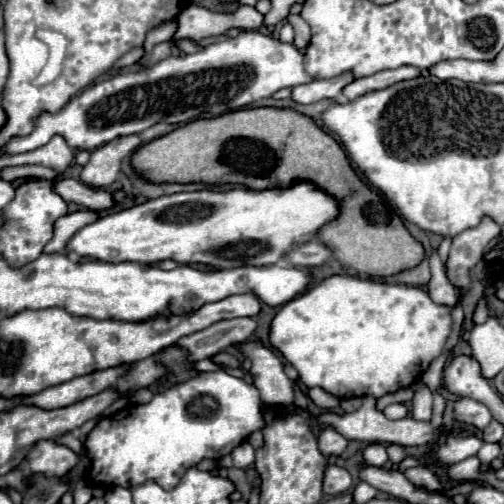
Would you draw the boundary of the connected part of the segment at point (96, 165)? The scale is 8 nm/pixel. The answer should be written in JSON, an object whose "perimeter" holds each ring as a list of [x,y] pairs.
{"perimeter":[[[140,136],[138,138],[116,138],[114,142],[100,146],[98,150],[90,154],[88,164],[82,168],[80,180],[92,188],[110,186],[120,172],[120,162],[126,156],[130,156],[138,146],[140,146]]]}

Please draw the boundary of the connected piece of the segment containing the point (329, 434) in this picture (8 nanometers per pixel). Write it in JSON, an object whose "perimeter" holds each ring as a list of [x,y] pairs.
{"perimeter":[[[324,428],[320,438],[318,438],[318,450],[328,458],[328,456],[340,456],[348,446],[348,440],[342,438],[338,432],[330,430],[330,428]]]}

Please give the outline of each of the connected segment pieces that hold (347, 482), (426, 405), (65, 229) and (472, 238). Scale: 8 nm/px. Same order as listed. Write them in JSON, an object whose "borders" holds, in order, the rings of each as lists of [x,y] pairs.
{"borders":[[[[328,466],[324,472],[324,494],[326,496],[338,496],[348,492],[352,486],[350,474],[340,466]]],[[[418,380],[410,386],[414,390],[414,400],[412,400],[412,418],[428,422],[432,416],[432,392],[430,388]]],[[[72,212],[66,214],[66,218],[62,218],[62,222],[58,222],[58,226],[54,226],[54,238],[46,244],[46,254],[58,254],[64,250],[66,242],[86,224],[94,222],[98,218],[98,212]]],[[[484,216],[478,226],[464,230],[462,234],[458,234],[452,240],[452,248],[450,248],[446,266],[448,266],[448,278],[454,286],[458,286],[462,290],[466,290],[470,286],[470,282],[472,282],[470,270],[482,260],[484,248],[498,234],[500,234],[500,226],[492,218]]]]}

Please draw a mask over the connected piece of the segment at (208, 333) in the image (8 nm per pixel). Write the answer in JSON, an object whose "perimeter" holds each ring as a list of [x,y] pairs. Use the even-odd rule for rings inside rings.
{"perimeter":[[[234,318],[234,320],[222,320],[216,322],[214,326],[208,326],[200,332],[188,334],[180,338],[176,344],[186,348],[190,352],[192,360],[202,360],[210,358],[224,348],[248,340],[256,330],[254,318]]]}

